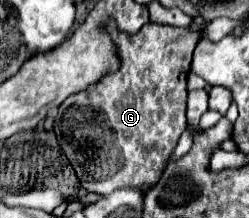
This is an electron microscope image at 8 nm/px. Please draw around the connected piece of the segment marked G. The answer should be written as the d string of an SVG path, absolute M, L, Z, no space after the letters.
M107 18L103 22L103 30L109 32L115 48L117 48L117 56L121 60L121 66L117 72L109 74L109 76L103 76L103 80L99 80L99 84L93 84L91 88L83 90L83 92L77 92L73 96L69 96L61 106L59 106L59 112L55 116L55 124L53 124L53 130L57 130L57 134L61 136L61 150L63 154L67 156L67 160L71 162L71 166L75 168L77 172L77 178L81 182L81 188L87 190L87 194L99 194L99 196L109 196L113 190L117 188L127 188L127 186L153 186L161 174L163 174L163 168L165 164L169 162L169 158L173 156L175 152L175 146L177 146L177 140L181 136L181 132L185 130L185 102L187 102L187 72L189 72L189 66L191 66L191 54L193 54L193 48L199 40L199 34L193 30L187 30L187 28L173 28L173 26L161 26L161 24L145 24L137 34L125 34L125 32L119 32L115 28L115 22L111 18Z

